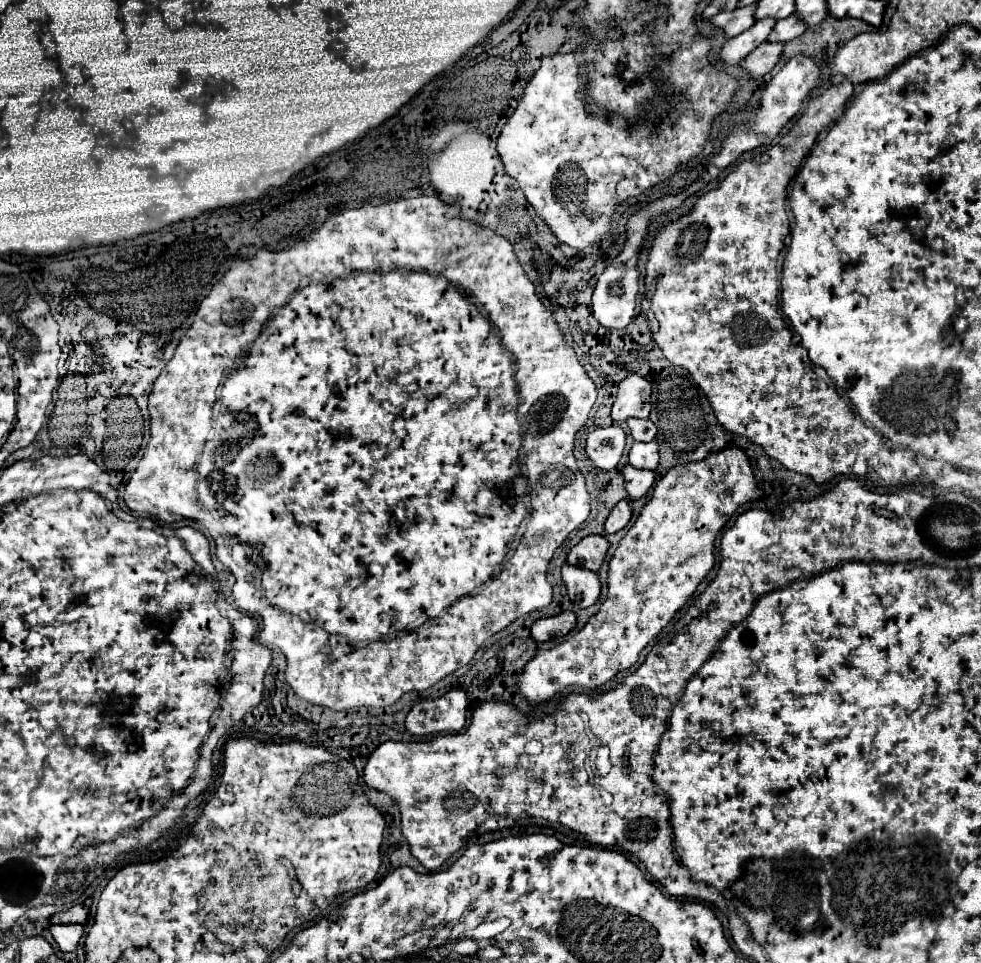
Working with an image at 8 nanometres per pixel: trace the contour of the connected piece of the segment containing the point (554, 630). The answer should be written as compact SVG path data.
M563 611L555 617L539 619L531 627L531 637L535 641L551 641L567 635L577 625L577 615L573 611Z

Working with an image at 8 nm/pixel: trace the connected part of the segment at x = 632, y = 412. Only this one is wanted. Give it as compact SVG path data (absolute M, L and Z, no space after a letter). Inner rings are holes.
M637 373L623 379L619 383L619 393L617 393L617 399L615 399L613 411L611 411L613 421L623 423L623 421L627 421L631 417L649 419L651 391L653 391L651 381L637 375Z

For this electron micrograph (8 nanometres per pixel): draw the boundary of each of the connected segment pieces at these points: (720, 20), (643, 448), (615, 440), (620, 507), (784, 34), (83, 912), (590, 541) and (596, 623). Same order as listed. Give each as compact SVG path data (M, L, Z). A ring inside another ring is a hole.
M757 5L737 7L733 11L721 11L711 21L717 27L721 27L727 37L735 37L735 35L747 31L751 25L755 25L755 9L757 9Z
M649 441L649 443L633 443L631 451L629 451L629 465L637 467L637 469L651 469L655 471L655 467L659 465L659 451L657 451L657 441Z
M617 425L599 427L587 437L587 455L603 471L611 471L617 467L623 449L625 449L625 431Z
M619 501L605 521L605 533L617 533L631 521L631 505L629 501Z
M791 15L791 17L785 17L785 19L777 21L777 25L773 27L773 33L769 35L769 41L771 43L777 43L777 41L787 43L787 41L803 35L805 29L807 29L807 25L797 15Z
M75 905L75 907L67 909L67 911L53 913L49 917L49 921L51 923L81 923L81 925L85 925L87 917L89 917L89 909L85 905Z
M589 535L589 537L581 539L581 541L569 551L567 563L581 565L581 567L591 569L591 571L599 571L599 567L601 567L603 561L605 561L607 549L609 549L609 541L607 541L603 535Z
M737 447L723 449L697 463L677 465L669 469L655 485L651 501L643 507L635 525L621 539L619 547L613 553L613 559L609 561L609 595L599 613L593 615L587 621L587 627L581 629L577 635L549 651L539 651L537 657L527 663L517 687L529 699L529 703L543 703L569 685L595 689L607 683L613 675L631 669L637 663L641 649L675 617L675 613L695 593L705 575L713 569L713 545L721 527L731 519L739 505L755 501L759 497L761 489L757 487L747 455Z

